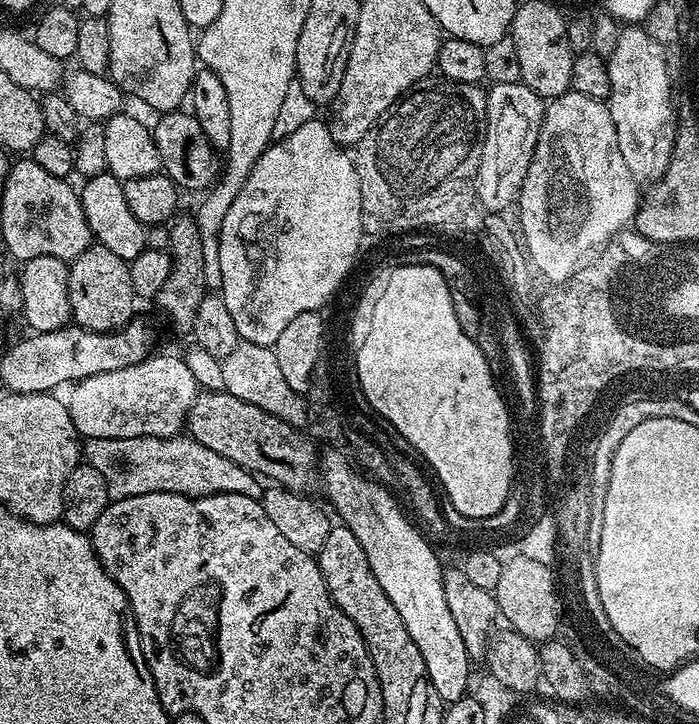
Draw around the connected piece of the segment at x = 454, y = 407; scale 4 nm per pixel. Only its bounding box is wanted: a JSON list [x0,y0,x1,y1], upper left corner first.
[354,264,511,519]

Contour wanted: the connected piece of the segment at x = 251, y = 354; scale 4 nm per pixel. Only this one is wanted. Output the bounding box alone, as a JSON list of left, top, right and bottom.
[221,341,309,429]

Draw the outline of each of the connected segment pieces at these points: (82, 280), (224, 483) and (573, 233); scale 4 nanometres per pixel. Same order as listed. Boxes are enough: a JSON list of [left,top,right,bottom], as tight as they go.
[[67,243,136,332],[82,434,265,500],[518,90,641,286]]

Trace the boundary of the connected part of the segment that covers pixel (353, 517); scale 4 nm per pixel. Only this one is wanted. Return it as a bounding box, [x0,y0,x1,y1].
[322,451,474,705]

